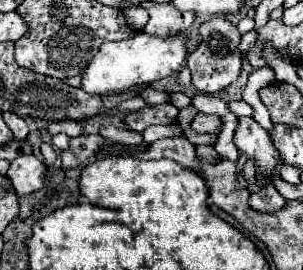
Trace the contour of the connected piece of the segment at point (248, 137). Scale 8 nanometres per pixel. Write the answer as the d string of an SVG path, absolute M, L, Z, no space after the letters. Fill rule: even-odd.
M252 116L238 118L238 128L236 128L236 134L234 134L234 144L248 158L256 160L256 166L258 166L256 178L262 184L266 184L266 178L270 178L272 172L282 164L278 160L278 152L274 150L270 134Z

